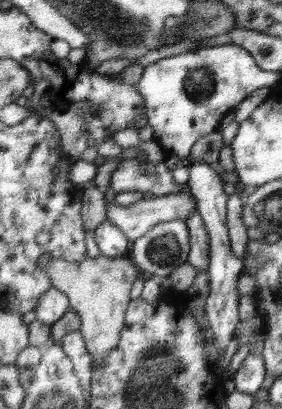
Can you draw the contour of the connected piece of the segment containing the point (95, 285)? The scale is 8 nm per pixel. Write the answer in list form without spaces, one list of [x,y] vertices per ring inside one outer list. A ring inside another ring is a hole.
[[[104,256],[87,258],[82,262],[69,262],[51,259],[46,268],[54,288],[60,290],[69,301],[81,321],[78,331],[84,338],[86,348],[91,354],[91,368],[97,369],[102,358],[114,350],[126,326],[126,306],[130,302],[130,288],[138,278],[138,270],[130,260],[123,256],[108,258]]]

